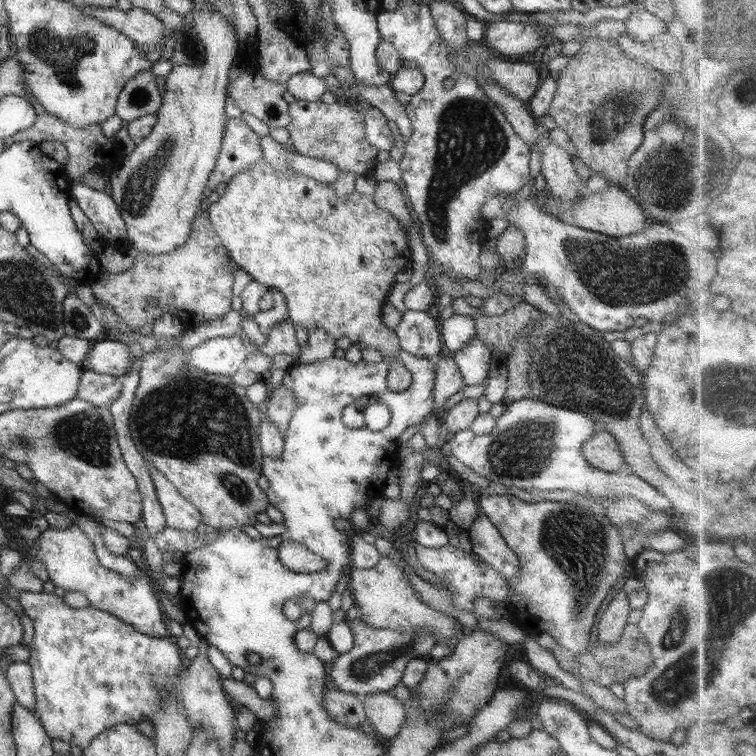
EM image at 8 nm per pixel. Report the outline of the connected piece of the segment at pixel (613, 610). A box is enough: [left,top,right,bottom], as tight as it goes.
[596,589,631,643]

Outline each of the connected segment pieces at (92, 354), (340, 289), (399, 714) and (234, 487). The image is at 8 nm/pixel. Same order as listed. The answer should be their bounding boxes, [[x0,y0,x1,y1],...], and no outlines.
[[84,337,132,377],[206,157,414,392],[360,691,407,741],[128,346,269,530]]

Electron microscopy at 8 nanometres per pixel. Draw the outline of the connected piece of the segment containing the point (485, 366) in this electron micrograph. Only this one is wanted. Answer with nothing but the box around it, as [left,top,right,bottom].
[452,338,491,386]

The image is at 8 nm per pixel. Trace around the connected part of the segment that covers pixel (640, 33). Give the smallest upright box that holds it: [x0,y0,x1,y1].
[626,3,673,42]

